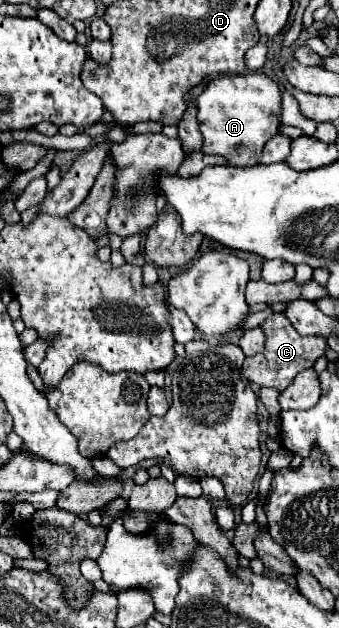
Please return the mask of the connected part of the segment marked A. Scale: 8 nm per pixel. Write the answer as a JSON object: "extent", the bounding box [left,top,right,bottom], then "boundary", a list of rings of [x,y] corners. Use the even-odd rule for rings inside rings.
{"extent":[196,72,280,166],"boundary":[[[262,72],[212,78],[196,98],[198,124],[204,138],[202,152],[228,158],[232,166],[254,166],[264,144],[280,126],[280,86]]]}

